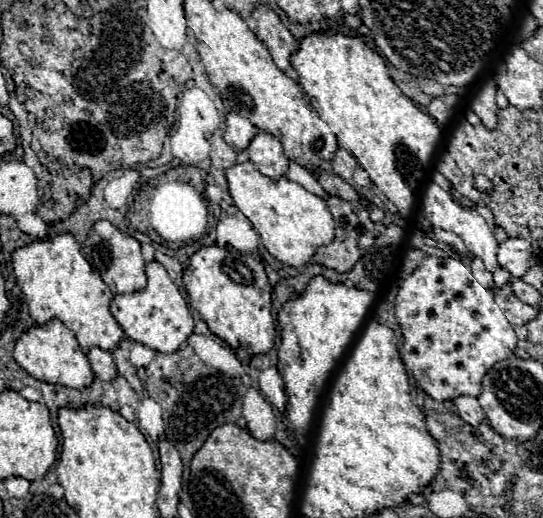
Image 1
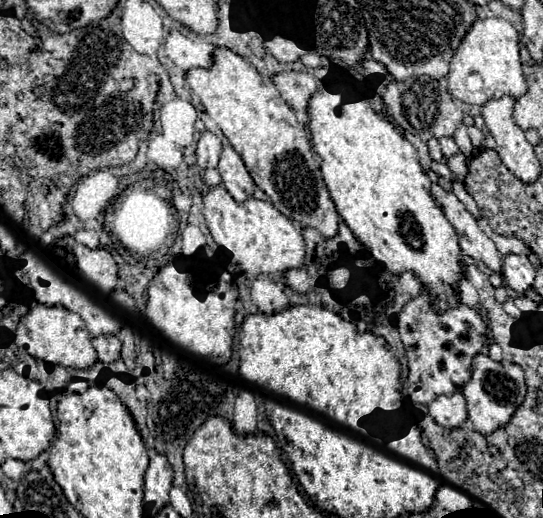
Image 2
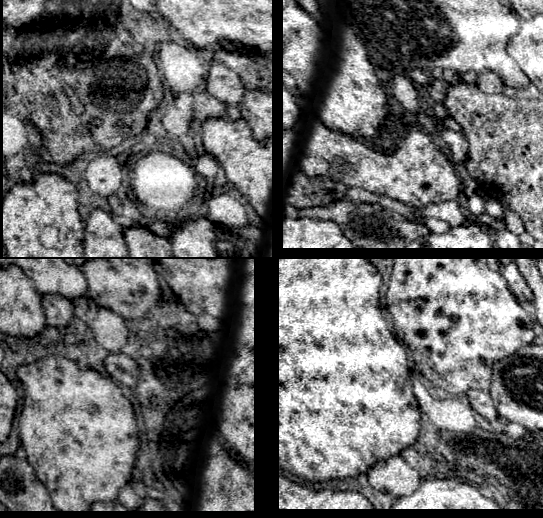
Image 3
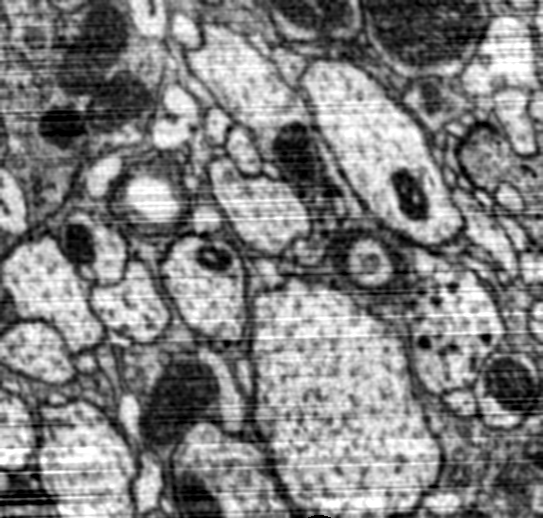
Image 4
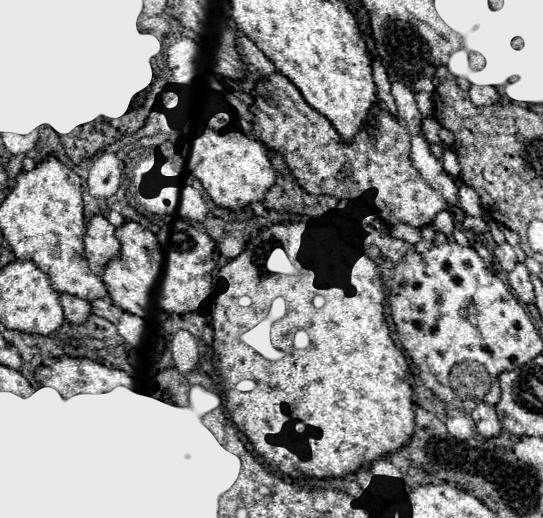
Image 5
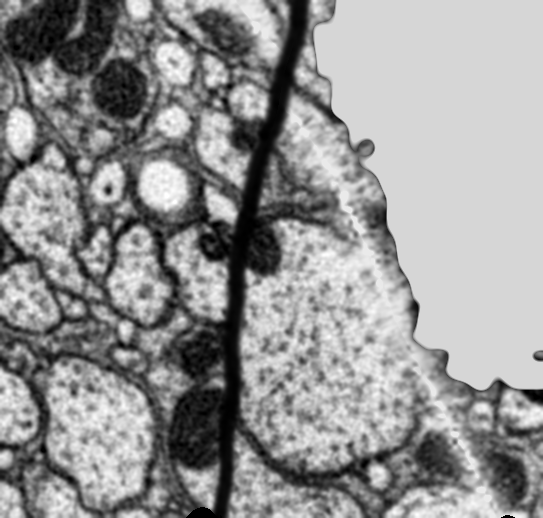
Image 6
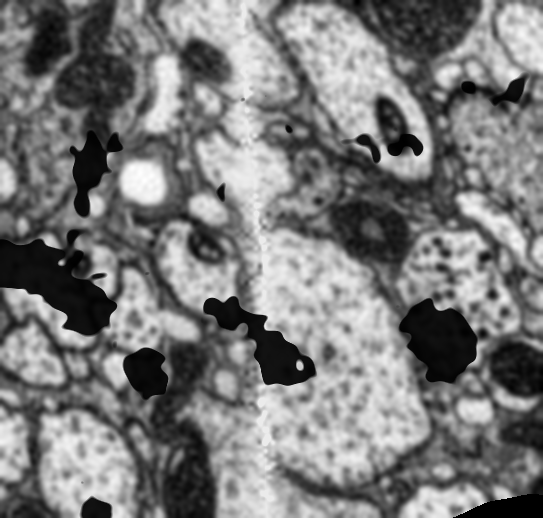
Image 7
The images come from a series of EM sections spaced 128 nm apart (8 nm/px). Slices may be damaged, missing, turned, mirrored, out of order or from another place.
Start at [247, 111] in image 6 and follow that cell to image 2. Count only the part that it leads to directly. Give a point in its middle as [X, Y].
[236, 177]

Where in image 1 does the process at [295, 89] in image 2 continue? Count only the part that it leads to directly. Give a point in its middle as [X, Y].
[282, 44]

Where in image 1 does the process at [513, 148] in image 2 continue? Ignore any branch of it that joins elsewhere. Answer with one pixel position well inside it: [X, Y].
[438, 22]

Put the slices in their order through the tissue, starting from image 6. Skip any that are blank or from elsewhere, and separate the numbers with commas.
6, 5, 3, 7, 1, 4, 2

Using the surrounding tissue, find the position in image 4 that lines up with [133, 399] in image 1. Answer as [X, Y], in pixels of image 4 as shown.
[110, 385]

